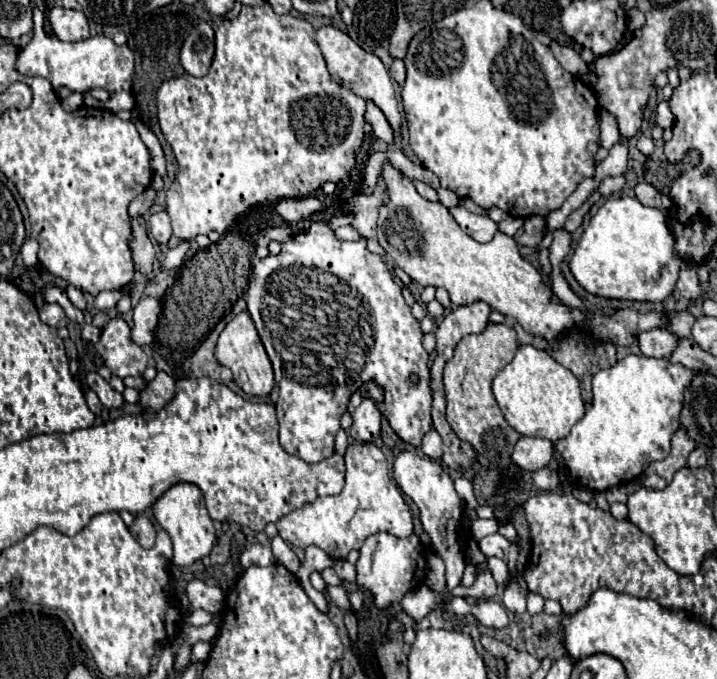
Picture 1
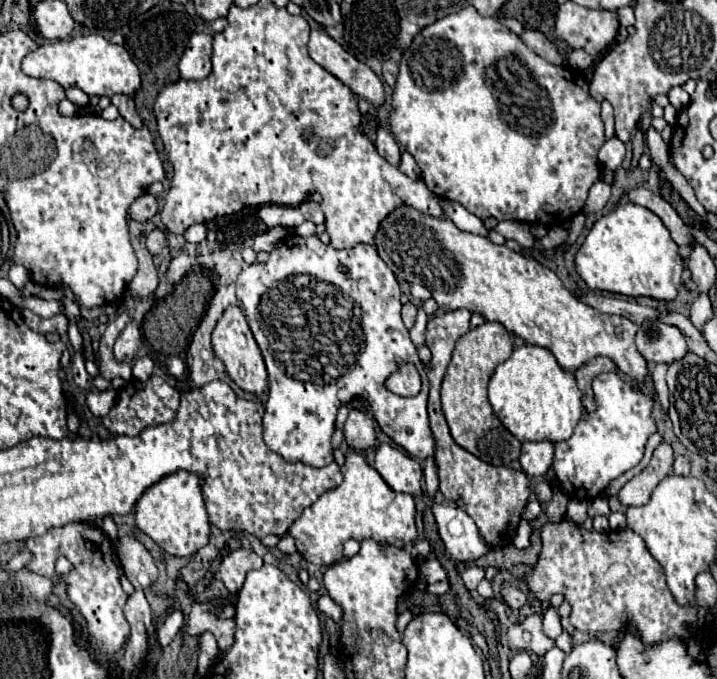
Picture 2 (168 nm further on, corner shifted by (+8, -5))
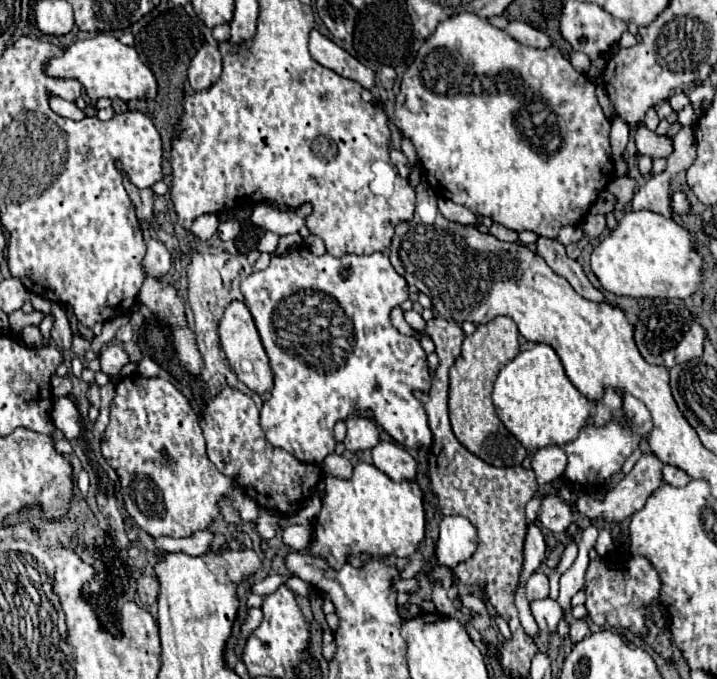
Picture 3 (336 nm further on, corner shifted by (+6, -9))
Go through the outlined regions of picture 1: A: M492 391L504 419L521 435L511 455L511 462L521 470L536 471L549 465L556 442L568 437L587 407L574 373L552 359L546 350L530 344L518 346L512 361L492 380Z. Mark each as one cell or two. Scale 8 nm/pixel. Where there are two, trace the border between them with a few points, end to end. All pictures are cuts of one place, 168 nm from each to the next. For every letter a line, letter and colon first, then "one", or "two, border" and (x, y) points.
A: two, border (521, 436), (539, 436), (547, 438), (554, 444)

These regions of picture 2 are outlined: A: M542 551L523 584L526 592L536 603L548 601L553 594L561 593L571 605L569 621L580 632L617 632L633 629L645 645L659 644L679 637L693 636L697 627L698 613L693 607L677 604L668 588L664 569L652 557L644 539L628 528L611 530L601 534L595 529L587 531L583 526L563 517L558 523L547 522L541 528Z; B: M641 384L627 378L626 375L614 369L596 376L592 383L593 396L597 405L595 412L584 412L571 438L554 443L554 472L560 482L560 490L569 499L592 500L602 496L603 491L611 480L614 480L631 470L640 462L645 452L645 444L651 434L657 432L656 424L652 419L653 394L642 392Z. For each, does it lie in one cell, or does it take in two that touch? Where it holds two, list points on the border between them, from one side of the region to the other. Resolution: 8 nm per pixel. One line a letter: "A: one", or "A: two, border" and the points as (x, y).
A: one
B: one

